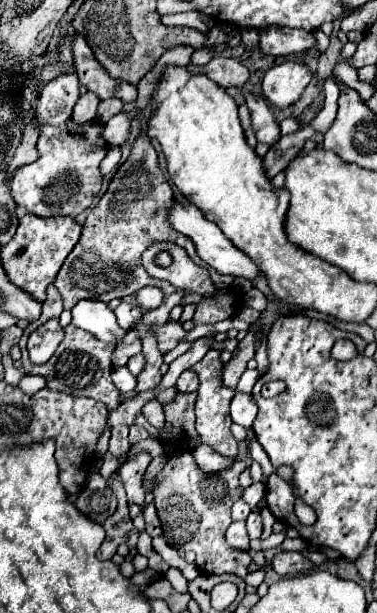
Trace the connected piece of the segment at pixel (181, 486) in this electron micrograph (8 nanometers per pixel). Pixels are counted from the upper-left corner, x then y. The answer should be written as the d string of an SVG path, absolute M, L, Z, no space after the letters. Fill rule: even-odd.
M190 452L170 454L166 466L156 476L154 482L154 506L158 510L158 518L162 522L164 540L176 550L196 552L196 566L202 574L224 574L234 572L244 578L248 574L248 566L252 562L248 552L238 552L230 548L224 540L226 528L232 524L230 508L242 496L242 486L238 484L238 476L246 470L244 462L234 462L232 468L206 474L198 468Z

